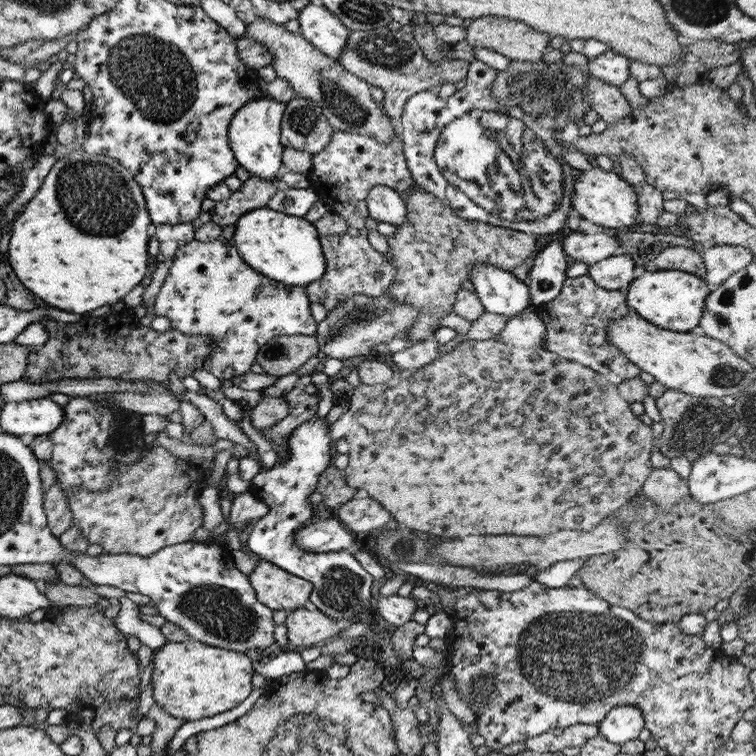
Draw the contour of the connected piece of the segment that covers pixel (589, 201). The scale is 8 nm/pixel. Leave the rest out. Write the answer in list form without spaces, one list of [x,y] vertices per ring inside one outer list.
[[[595,164],[585,170],[574,172],[574,183],[571,192],[572,210],[584,219],[601,225],[605,230],[619,226],[633,226],[637,223],[638,207],[636,196],[630,185],[613,171],[605,171]]]

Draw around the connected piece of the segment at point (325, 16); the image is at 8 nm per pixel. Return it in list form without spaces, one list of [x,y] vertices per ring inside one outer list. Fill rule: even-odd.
[[[309,2],[299,11],[296,19],[299,23],[297,32],[319,52],[339,62],[349,30],[338,21],[338,18],[323,5],[316,6]]]

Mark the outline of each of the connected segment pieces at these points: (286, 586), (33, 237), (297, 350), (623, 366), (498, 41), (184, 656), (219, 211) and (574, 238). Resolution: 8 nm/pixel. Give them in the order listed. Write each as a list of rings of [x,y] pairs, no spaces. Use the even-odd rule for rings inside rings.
[[[265,561],[256,564],[248,575],[248,581],[257,601],[271,611],[287,612],[304,608],[312,590],[308,580],[295,577]]]
[[[73,150],[55,161],[33,198],[26,202],[25,209],[13,221],[7,249],[8,263],[31,294],[49,306],[59,308],[59,312],[67,310],[71,314],[83,314],[119,302],[141,282],[147,268],[147,239],[153,223],[144,201],[143,192],[132,174],[114,158]]]
[[[275,336],[258,348],[254,362],[265,370],[265,374],[280,377],[299,370],[317,352],[314,336]]]
[[[586,274],[573,278],[565,277],[560,285],[561,288],[555,298],[533,306],[546,330],[545,344],[542,348],[562,359],[579,363],[602,374],[607,382],[614,385],[623,379],[637,377],[640,368],[605,338],[608,324],[614,318],[621,318],[630,312],[625,304],[624,291],[605,290],[597,286]]]
[[[483,16],[466,21],[464,25],[464,40],[473,49],[488,49],[509,58],[510,61],[523,61],[524,64],[539,61],[548,51],[550,36],[533,30],[530,26],[519,21],[504,19],[503,17]]]
[[[191,639],[167,642],[152,652],[152,697],[173,718],[199,720],[231,710],[251,692],[252,654],[220,649]]]
[[[250,176],[227,199],[214,204],[210,211],[210,221],[220,227],[234,225],[245,212],[265,207],[273,194],[282,186],[277,179],[270,181]]]
[[[577,231],[577,234],[569,234],[563,240],[563,252],[574,262],[593,264],[604,258],[609,258],[615,252],[615,239],[609,238],[605,231],[597,234],[585,234]]]

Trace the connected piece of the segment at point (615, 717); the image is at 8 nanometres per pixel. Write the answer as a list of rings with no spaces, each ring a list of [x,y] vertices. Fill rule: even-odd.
[[[631,704],[617,706],[597,723],[598,734],[611,744],[629,743],[643,730],[644,718],[639,708]]]

